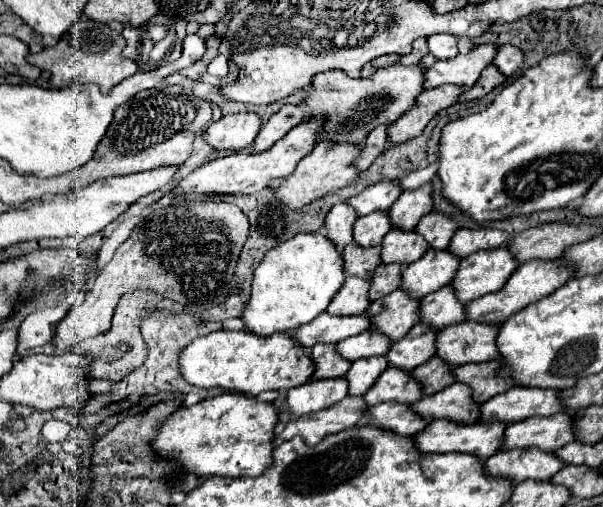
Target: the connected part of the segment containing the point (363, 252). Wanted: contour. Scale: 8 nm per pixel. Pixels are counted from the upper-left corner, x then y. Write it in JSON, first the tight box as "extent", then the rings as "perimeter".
{"extent":[343,242,381,280],"perimeter":[[[351,242],[343,250],[343,262],[345,262],[345,274],[357,276],[363,280],[371,280],[375,268],[381,264],[379,258],[379,246],[373,248],[361,248],[355,242]]]}

